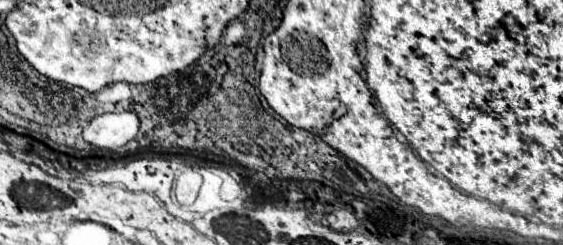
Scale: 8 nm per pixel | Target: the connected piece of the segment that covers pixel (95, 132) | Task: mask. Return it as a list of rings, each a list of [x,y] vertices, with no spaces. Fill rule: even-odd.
[[[134,112],[102,114],[90,122],[82,138],[92,146],[98,146],[104,150],[116,150],[128,144],[132,138],[136,138],[138,126],[140,126],[140,120]]]

